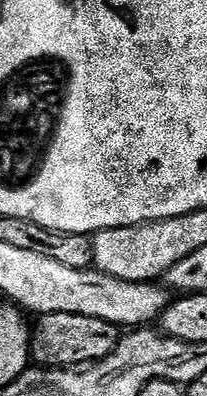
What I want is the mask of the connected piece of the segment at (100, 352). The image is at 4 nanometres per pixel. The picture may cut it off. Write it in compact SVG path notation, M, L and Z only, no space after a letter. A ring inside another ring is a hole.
M42 314L30 329L31 360L40 368L75 370L80 366L94 366L109 358L117 350L121 339L118 324L110 324L101 318L89 318L85 314Z

